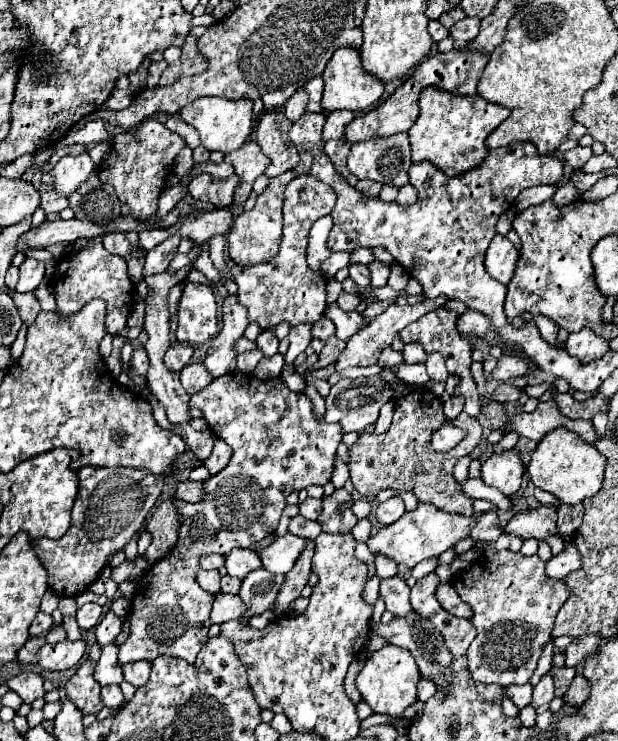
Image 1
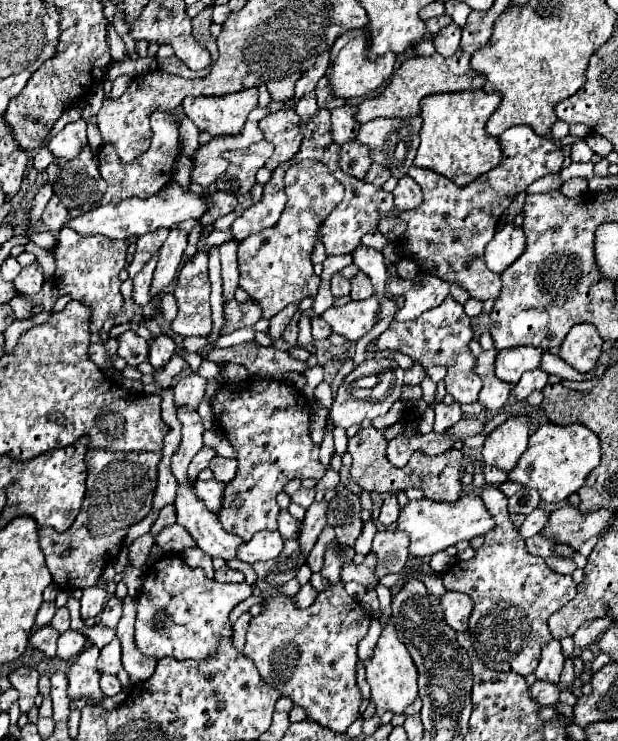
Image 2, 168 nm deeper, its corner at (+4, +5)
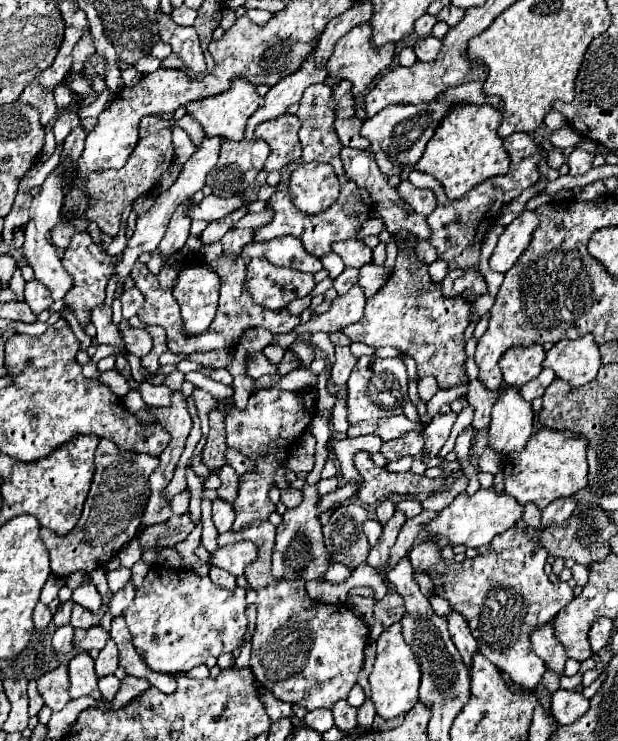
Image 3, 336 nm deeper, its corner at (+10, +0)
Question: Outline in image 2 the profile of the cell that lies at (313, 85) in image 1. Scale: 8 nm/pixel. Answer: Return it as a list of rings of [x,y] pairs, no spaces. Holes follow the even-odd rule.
[[[322,77],[318,87],[316,87],[316,97],[318,97],[318,105],[324,107],[324,109],[336,109],[336,107],[344,107],[346,105],[346,99],[334,95],[330,91],[330,81],[328,77]]]

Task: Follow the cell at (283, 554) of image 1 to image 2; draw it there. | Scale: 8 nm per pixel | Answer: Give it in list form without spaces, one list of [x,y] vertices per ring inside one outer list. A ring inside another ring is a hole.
[[[260,531],[256,533],[250,541],[242,543],[238,547],[238,559],[246,563],[256,563],[256,561],[268,561],[276,559],[282,551],[282,535],[278,531]]]

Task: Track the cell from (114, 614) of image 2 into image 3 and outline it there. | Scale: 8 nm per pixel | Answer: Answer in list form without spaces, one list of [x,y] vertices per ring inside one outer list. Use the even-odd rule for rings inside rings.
[[[128,582],[120,592],[112,594],[112,598],[110,598],[110,602],[108,602],[108,612],[110,612],[112,616],[120,616],[120,614],[124,612],[124,608],[134,600],[134,594],[136,594],[136,590],[134,590],[132,582]]]

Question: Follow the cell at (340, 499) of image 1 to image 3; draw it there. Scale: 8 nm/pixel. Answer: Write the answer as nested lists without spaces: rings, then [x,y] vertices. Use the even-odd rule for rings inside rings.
[[[342,504],[332,512],[328,524],[322,528],[332,558],[352,570],[368,558],[370,544],[362,530],[366,518],[366,510],[360,504]]]

